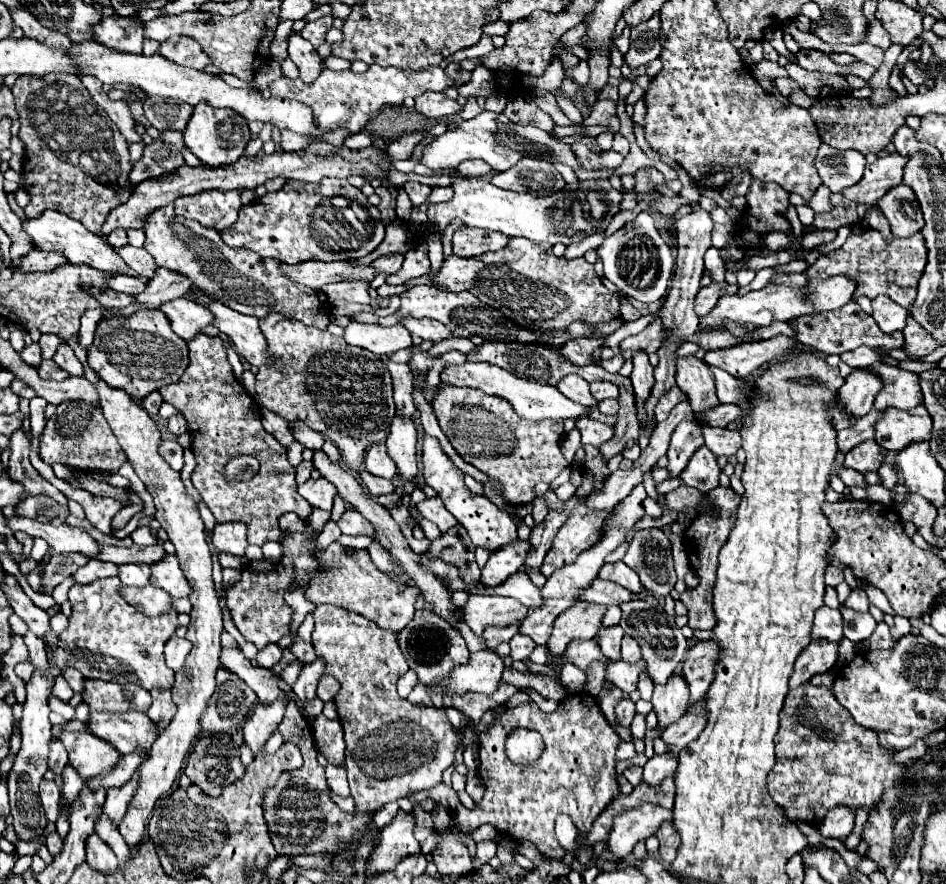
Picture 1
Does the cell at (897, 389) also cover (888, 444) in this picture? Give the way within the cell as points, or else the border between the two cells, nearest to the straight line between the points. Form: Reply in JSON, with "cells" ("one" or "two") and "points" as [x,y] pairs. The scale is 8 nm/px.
{"cells":"two","points":[[882,412],[890,408],[910,410],[911,408],[915,408],[915,406],[918,406],[919,404],[923,404]]}

